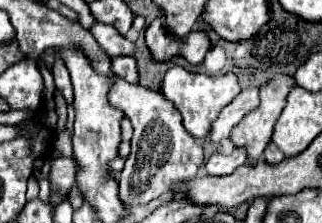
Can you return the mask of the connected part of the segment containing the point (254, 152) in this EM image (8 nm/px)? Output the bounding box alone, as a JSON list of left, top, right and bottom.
[231,75,295,165]

